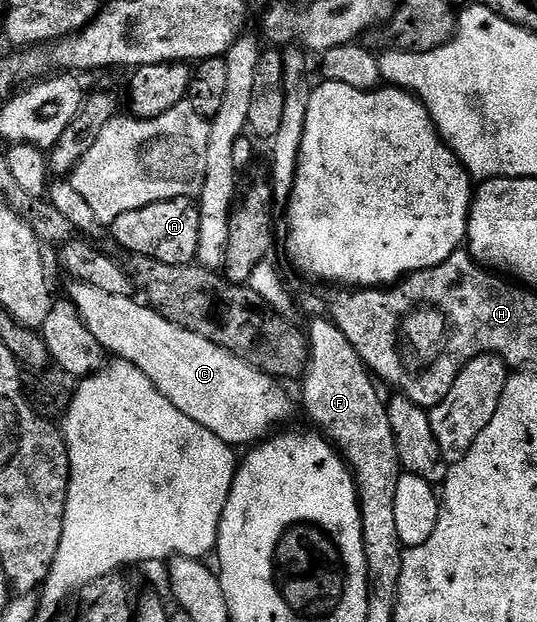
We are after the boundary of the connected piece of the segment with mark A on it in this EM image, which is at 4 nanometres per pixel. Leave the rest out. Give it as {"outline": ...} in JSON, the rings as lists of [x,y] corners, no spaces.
{"outline":[[[192,198],[168,199],[123,213],[111,224],[111,231],[114,241],[129,255],[151,257],[163,265],[187,265],[197,258],[200,220],[200,206]]]}

